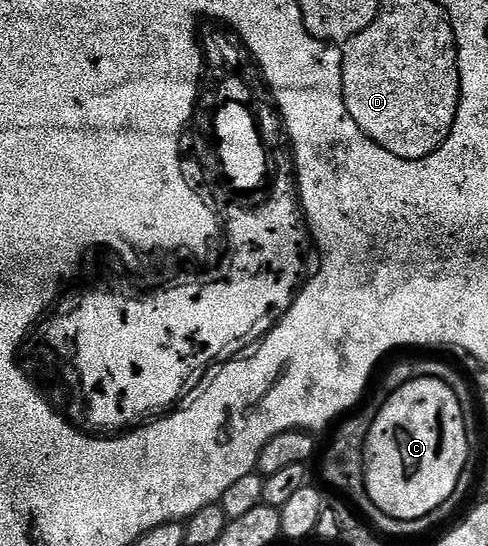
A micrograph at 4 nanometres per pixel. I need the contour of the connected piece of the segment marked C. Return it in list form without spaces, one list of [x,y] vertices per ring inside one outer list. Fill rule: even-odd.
[[[415,379],[391,392],[381,402],[380,412],[364,442],[364,484],[371,506],[388,515],[384,517],[389,520],[435,516],[435,511],[455,493],[464,475],[468,438],[470,432],[464,424],[464,410],[450,384],[437,379]]]

